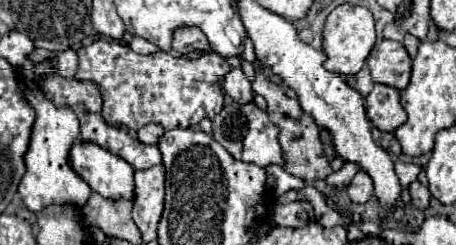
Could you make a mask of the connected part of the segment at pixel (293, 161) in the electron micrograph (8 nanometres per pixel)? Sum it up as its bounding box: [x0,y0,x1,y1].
[253,59,333,181]

